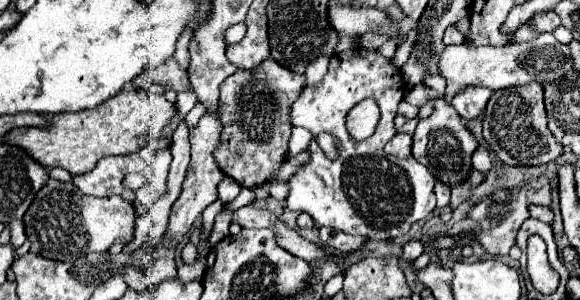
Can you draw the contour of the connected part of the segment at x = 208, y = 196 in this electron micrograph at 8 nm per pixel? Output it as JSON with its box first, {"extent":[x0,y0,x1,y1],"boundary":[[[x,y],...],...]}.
{"extent":[162,108,222,248],"boundary":[[[218,108],[216,110],[208,110],[200,116],[198,124],[190,128],[190,144],[192,144],[192,150],[190,150],[190,164],[188,164],[188,172],[186,172],[186,180],[182,184],[182,194],[180,198],[174,202],[172,210],[170,210],[170,222],[168,222],[168,236],[164,238],[162,246],[164,248],[176,248],[178,244],[184,242],[184,238],[188,236],[194,220],[202,214],[202,210],[212,204],[216,198],[218,198],[218,192],[216,192],[216,186],[218,182],[222,180],[222,170],[218,168],[216,160],[214,160],[214,150],[220,142],[220,132],[222,132],[222,124],[220,124],[220,112]]]}

